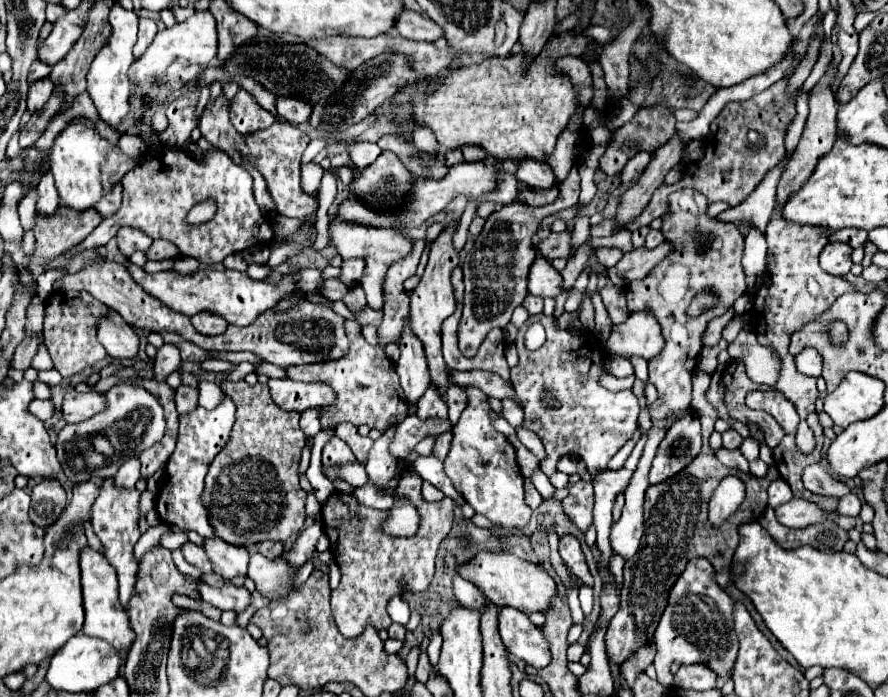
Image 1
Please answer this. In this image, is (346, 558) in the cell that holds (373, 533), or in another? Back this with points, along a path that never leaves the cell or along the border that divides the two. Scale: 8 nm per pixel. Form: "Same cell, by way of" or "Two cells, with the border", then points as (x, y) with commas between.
Same cell, by way of (346, 549)

